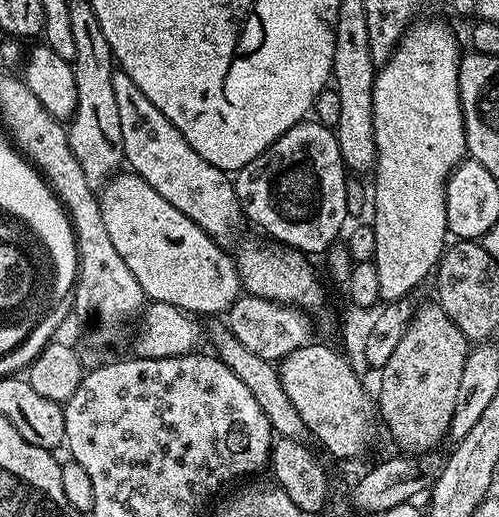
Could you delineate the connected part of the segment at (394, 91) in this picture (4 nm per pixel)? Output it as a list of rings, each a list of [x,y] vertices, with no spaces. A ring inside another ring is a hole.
[[[429,18],[426,24],[414,22],[410,24],[409,29],[405,31],[401,41],[397,43],[397,49],[391,54],[387,64],[380,65],[377,77],[373,83],[373,133],[375,134],[377,146],[377,163],[375,173],[377,172],[377,181],[373,184],[373,219],[371,225],[374,228],[375,254],[372,262],[378,268],[379,278],[381,279],[381,297],[385,302],[392,302],[398,298],[405,298],[410,295],[412,288],[417,288],[421,280],[430,279],[431,273],[437,267],[439,259],[439,250],[444,249],[447,244],[447,225],[445,223],[445,182],[449,175],[453,173],[454,168],[461,163],[463,159],[463,121],[461,119],[461,87],[459,86],[459,70],[461,69],[461,58],[463,49],[457,40],[453,40],[453,28],[449,24],[444,24],[444,19]]]

